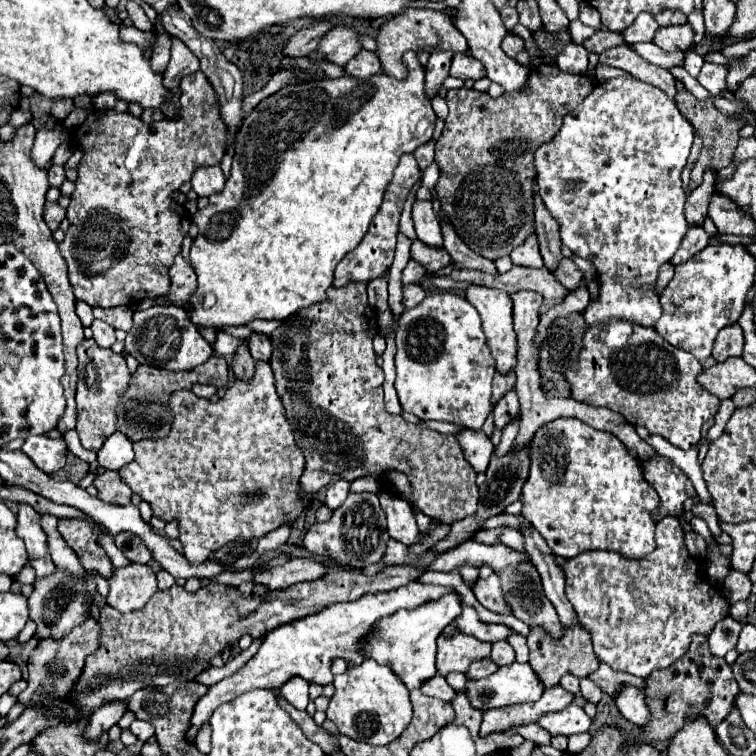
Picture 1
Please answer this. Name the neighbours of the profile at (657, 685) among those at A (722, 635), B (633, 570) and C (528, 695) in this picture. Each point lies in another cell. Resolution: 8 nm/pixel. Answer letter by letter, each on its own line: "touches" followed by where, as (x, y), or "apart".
A: touches (711, 651)
B: touches (680, 657)
C: apart

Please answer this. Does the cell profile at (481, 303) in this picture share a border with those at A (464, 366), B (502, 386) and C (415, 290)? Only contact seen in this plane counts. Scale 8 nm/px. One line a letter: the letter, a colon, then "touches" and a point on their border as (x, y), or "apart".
A: touches (483, 332)
B: touches (504, 374)
C: apart

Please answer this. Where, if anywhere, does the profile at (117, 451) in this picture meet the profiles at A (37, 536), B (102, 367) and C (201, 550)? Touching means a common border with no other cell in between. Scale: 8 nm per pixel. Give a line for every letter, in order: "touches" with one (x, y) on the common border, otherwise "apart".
A: apart
B: touches (104, 441)
C: touches (131, 460)

